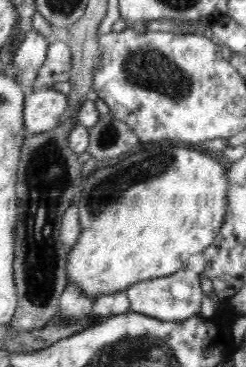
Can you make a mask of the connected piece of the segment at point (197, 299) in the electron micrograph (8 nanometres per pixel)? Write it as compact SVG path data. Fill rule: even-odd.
M187 267L170 276L135 282L126 291L132 312L144 313L161 321L183 321L200 314L204 297L200 275Z

